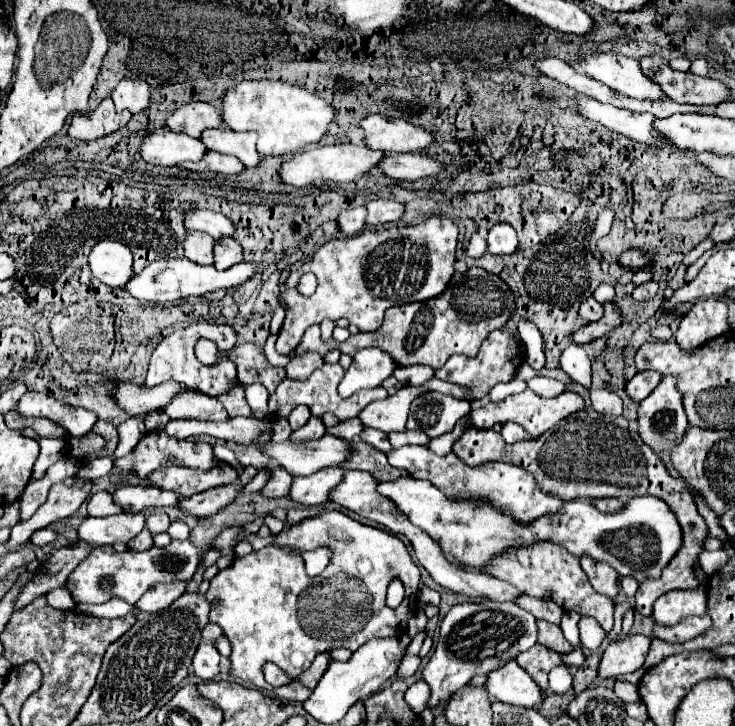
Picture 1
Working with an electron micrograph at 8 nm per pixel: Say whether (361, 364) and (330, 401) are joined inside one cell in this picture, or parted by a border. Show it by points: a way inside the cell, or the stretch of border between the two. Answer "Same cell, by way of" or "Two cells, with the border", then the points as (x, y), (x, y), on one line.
Two cells, with the border (346, 370), (346, 374), (338, 386), (339, 395), (342, 398), (346, 399), (360, 390), (377, 388), (382, 385)

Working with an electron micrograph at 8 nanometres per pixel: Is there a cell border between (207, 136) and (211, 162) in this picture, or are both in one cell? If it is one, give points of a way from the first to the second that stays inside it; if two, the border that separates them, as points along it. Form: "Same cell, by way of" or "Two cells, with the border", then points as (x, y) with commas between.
Two cells, with the border (207, 151), (214, 151), (220, 154), (227, 154), (236, 157), (242, 164), (244, 164), (245, 168)

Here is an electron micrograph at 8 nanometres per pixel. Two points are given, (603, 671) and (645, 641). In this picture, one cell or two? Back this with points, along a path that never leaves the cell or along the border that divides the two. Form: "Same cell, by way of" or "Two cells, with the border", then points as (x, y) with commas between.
Same cell, by way of (615, 664)

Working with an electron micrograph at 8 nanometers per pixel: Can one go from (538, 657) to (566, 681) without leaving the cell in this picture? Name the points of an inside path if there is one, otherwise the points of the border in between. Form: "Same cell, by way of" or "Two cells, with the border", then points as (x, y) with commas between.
Two cells, with the border (546, 693), (549, 686), (548, 674), (550, 673), (550, 670), (552, 670), (552, 668), (555, 668), (556, 666), (563, 665)

